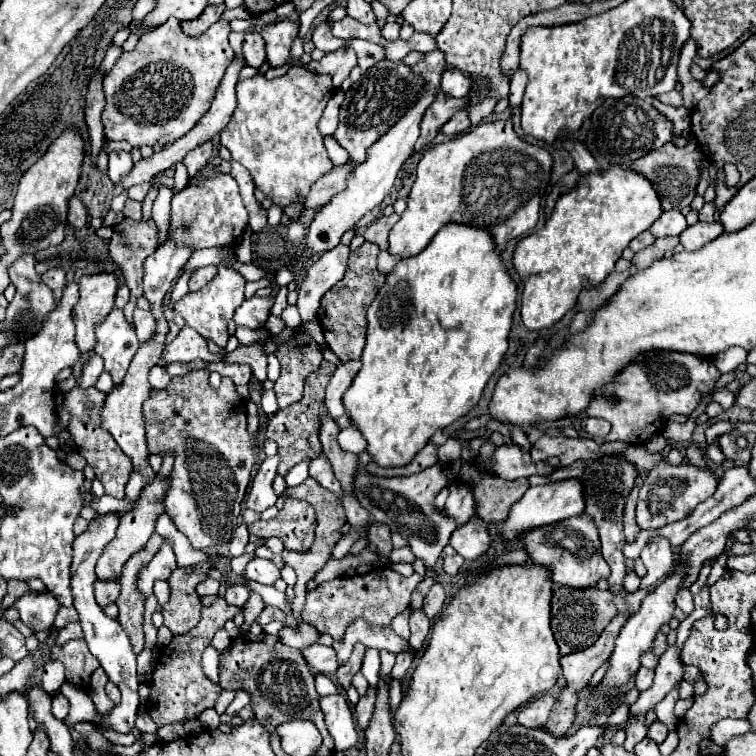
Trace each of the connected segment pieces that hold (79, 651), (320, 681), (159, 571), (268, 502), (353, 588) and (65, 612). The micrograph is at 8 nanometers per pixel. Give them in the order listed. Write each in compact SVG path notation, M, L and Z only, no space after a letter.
M72 640L62 648L54 646L52 658L60 660L66 666L66 680L70 680L78 686L88 686L92 672L100 666L96 662L96 658L90 654L84 640Z
M324 674L316 676L316 690L318 690L322 696L338 694L338 688L336 688L336 684L334 684L334 682L332 682L328 676L324 676Z
M164 538L164 544L160 546L160 550L154 554L154 558L144 566L144 570L140 570L138 580L136 580L136 588L138 592L148 598L152 596L152 586L154 580L168 580L168 576L178 568L176 564L176 554L172 550L172 542L168 538Z
M280 454L268 456L264 458L264 462L258 466L252 486L248 490L248 498L246 498L246 508L256 510L256 512L264 512L266 508L276 504L276 494L272 490L272 480L276 476L276 468L280 462Z
M376 568L370 574L364 576L352 576L352 578L334 578L328 582L322 582L316 590L308 592L306 598L306 610L302 610L306 622L316 626L320 632L328 632L334 640L340 640L344 636L344 630L354 618L362 616L368 622L384 624L388 626L396 614L400 614L404 608L410 606L410 594L422 582L424 578L418 574L402 576L390 568Z
M73 606L69 608L62 607L62 609L59 610L55 618L53 625L58 630L65 627L67 624L76 622L78 620L79 620L78 613Z

